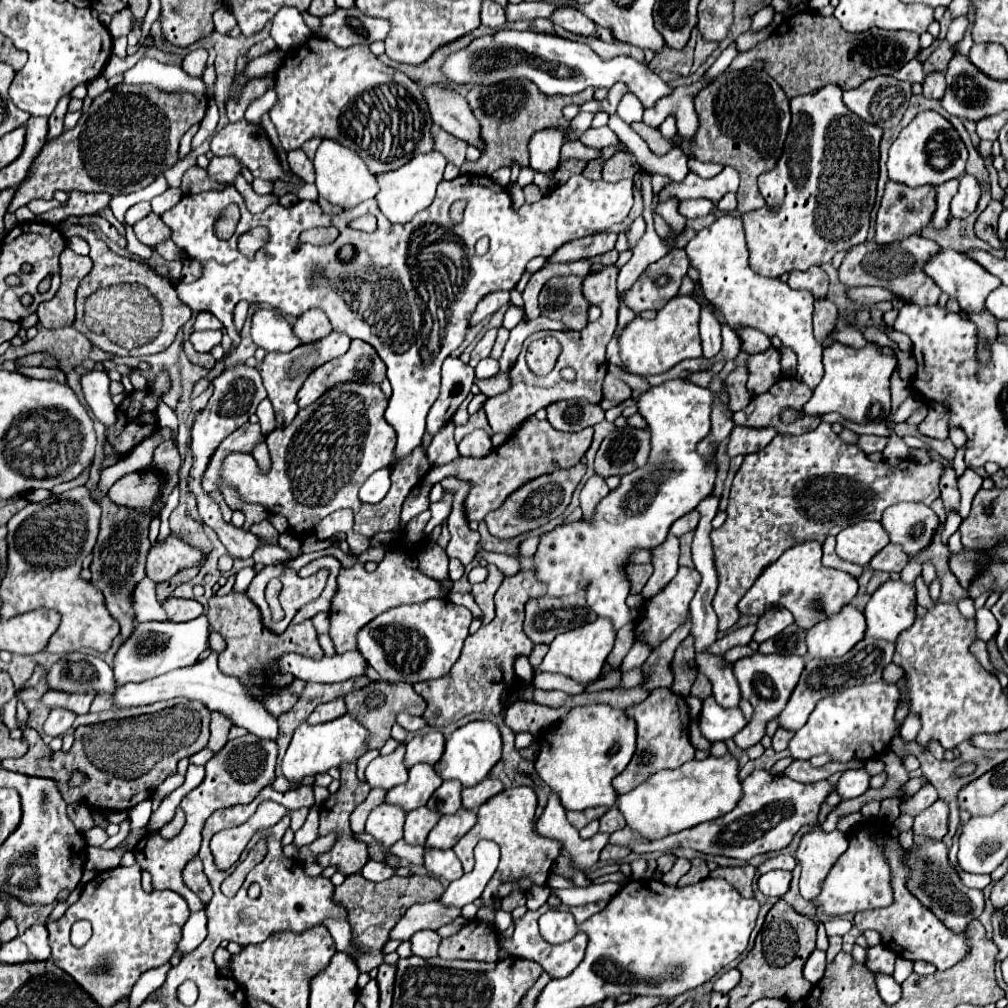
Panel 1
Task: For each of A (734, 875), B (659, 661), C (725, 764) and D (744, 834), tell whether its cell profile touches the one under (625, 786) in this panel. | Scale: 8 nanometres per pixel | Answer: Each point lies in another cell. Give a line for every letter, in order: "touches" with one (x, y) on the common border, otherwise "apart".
A: apart
B: touches (661, 687)
C: touches (655, 773)
D: apart

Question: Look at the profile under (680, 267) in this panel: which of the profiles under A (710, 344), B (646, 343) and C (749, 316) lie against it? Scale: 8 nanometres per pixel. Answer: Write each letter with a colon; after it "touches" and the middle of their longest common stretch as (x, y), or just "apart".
A: apart
B: touches (667, 302)
C: touches (687, 257)

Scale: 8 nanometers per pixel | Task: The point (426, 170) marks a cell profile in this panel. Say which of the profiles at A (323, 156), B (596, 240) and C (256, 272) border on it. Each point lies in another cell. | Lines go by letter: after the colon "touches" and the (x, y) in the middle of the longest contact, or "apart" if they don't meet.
A: touches (378, 186)
B: apart
C: touches (414, 215)

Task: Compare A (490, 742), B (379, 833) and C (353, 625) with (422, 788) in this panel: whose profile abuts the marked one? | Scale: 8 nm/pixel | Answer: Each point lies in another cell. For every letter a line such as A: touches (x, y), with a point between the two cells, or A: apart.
A: touches (438, 773)
B: touches (397, 805)
C: apart

